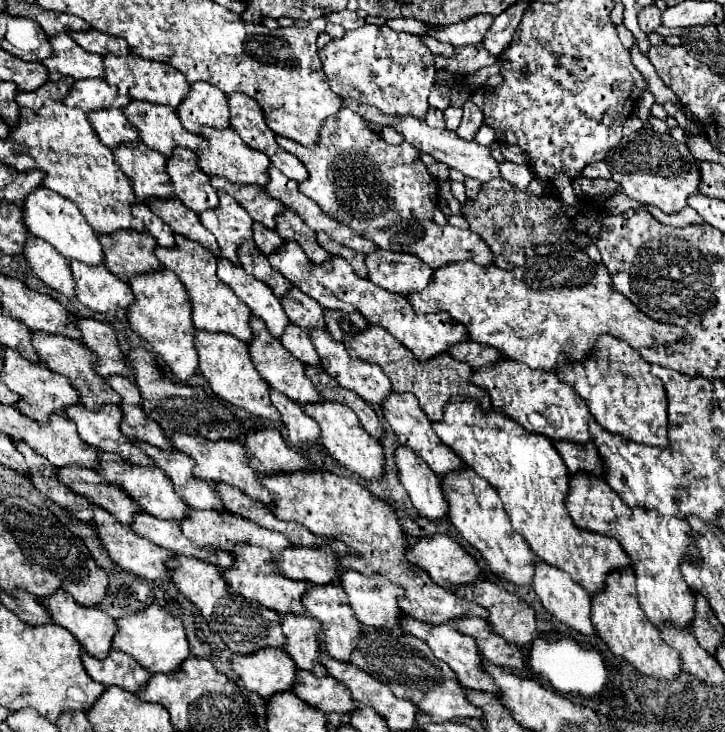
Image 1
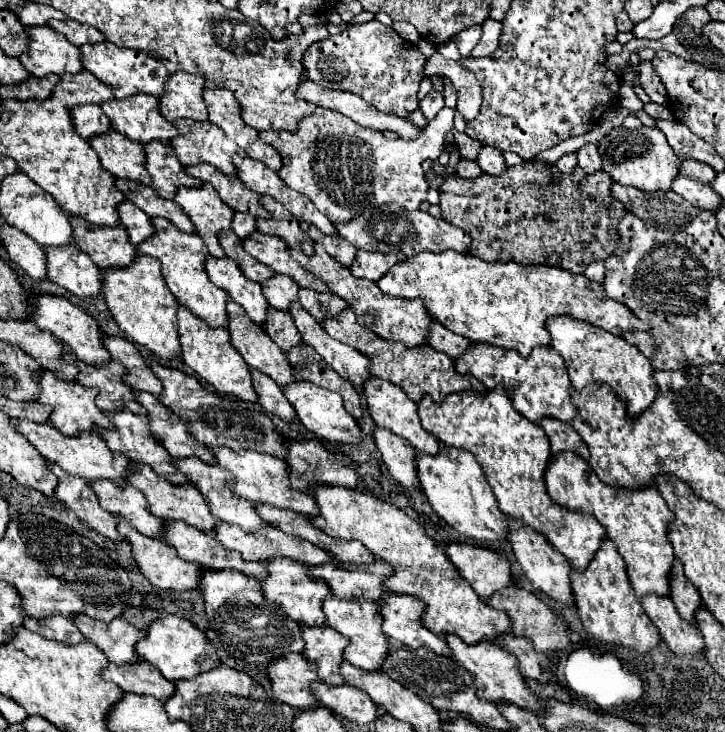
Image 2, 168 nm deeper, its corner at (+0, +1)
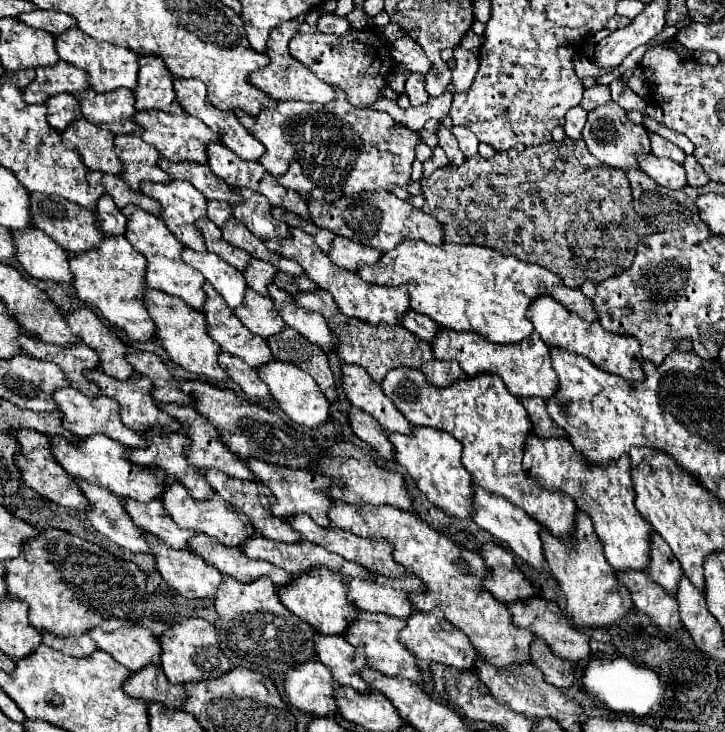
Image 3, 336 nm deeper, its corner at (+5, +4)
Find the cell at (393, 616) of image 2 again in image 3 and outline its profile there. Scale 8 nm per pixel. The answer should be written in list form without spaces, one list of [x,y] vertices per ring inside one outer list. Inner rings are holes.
[[[415,610],[415,616],[407,620],[407,628],[401,632],[401,640],[423,662],[437,662],[443,666],[453,666],[459,672],[469,672],[469,670],[473,672],[477,668],[475,666],[477,650],[471,646],[469,638],[461,630],[447,624],[447,620],[443,618],[443,612],[439,610],[433,610],[433,612]]]

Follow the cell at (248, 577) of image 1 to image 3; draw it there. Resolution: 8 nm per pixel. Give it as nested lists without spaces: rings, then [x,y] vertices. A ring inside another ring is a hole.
[[[319,568],[319,572],[307,572],[293,580],[289,586],[279,588],[279,598],[283,606],[287,606],[297,618],[309,622],[319,634],[345,634],[347,626],[355,620],[357,608],[347,600],[347,582],[339,574],[327,572],[327,568]]]

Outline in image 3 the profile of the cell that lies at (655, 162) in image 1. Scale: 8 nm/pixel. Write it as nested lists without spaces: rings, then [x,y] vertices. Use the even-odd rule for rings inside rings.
[[[613,100],[603,104],[603,106],[597,106],[593,108],[589,114],[587,114],[587,124],[583,128],[583,140],[587,142],[587,148],[589,152],[601,160],[603,164],[607,166],[613,166],[613,168],[639,168],[635,164],[635,158],[637,154],[641,152],[651,152],[649,148],[649,140],[647,140],[647,132],[641,124],[633,124],[625,110],[615,104]]]

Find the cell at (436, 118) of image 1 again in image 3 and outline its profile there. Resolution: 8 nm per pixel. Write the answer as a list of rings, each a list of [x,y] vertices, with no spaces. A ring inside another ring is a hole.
[[[411,72],[405,82],[405,94],[411,100],[411,106],[423,106],[429,98],[429,94],[425,90],[425,76],[419,72]]]

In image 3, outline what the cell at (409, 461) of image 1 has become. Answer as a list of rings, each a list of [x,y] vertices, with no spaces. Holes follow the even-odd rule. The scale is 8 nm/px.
[[[349,408],[347,420],[351,424],[351,430],[369,446],[373,446],[383,458],[391,458],[393,456],[393,446],[389,444],[385,430],[379,426],[379,422],[375,418],[371,418],[367,412],[359,410],[359,408]]]

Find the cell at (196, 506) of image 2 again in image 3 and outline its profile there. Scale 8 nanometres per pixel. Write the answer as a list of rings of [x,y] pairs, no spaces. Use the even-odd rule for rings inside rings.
[[[173,484],[167,488],[167,492],[163,494],[163,506],[167,508],[167,512],[171,514],[171,518],[179,524],[179,528],[191,528],[197,532],[203,532],[211,538],[217,538],[223,544],[231,544],[231,546],[243,546],[249,538],[255,536],[255,528],[251,524],[251,520],[247,518],[247,514],[237,512],[233,504],[225,502],[221,496],[213,496],[211,500],[201,500],[197,502],[189,490],[181,484]]]

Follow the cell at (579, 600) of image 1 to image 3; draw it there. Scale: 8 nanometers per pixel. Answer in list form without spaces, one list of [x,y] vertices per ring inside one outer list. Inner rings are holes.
[[[473,484],[471,508],[473,508],[473,520],[479,528],[483,528],[489,534],[493,534],[495,538],[503,540],[529,566],[533,566],[537,570],[543,570],[545,558],[543,558],[543,548],[541,548],[541,538],[539,538],[539,530],[541,530],[539,522],[535,522],[529,514],[525,514],[519,506],[511,504],[503,496],[495,496],[495,494],[479,488],[477,484]]]

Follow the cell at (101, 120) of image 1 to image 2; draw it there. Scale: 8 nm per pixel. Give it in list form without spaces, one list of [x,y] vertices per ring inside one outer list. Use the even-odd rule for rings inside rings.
[[[88,105],[88,107],[78,107],[70,111],[72,115],[72,123],[76,127],[76,131],[84,137],[90,139],[94,135],[102,135],[112,131],[112,123],[108,121],[108,117],[102,113],[100,105]]]

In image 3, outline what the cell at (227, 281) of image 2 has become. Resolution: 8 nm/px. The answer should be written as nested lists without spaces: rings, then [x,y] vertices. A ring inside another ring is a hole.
[[[189,248],[181,252],[181,258],[185,264],[197,268],[205,276],[205,280],[223,296],[229,308],[237,308],[243,302],[247,284],[237,268],[231,268],[225,260],[211,252],[195,252]]]

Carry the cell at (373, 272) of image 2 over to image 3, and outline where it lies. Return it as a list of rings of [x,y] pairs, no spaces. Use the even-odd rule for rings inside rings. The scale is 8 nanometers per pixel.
[[[335,236],[331,250],[329,250],[329,258],[339,266],[345,268],[349,272],[357,272],[357,264],[365,262],[365,264],[377,264],[377,260],[381,258],[381,252],[377,248],[371,246],[363,246],[359,242],[353,242],[351,238],[343,238],[343,236]]]

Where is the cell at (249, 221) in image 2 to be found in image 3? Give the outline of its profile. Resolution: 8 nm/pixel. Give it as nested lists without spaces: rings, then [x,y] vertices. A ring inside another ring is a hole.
[[[207,200],[207,218],[215,222],[217,226],[223,226],[231,216],[231,206],[227,202],[215,202]]]

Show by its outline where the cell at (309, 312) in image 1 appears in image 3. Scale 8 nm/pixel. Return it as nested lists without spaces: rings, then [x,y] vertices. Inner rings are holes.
[[[251,258],[251,262],[243,270],[243,276],[245,276],[245,282],[249,288],[255,288],[255,292],[263,292],[263,296],[267,296],[267,286],[273,282],[275,272],[277,272],[277,268],[273,264]]]

